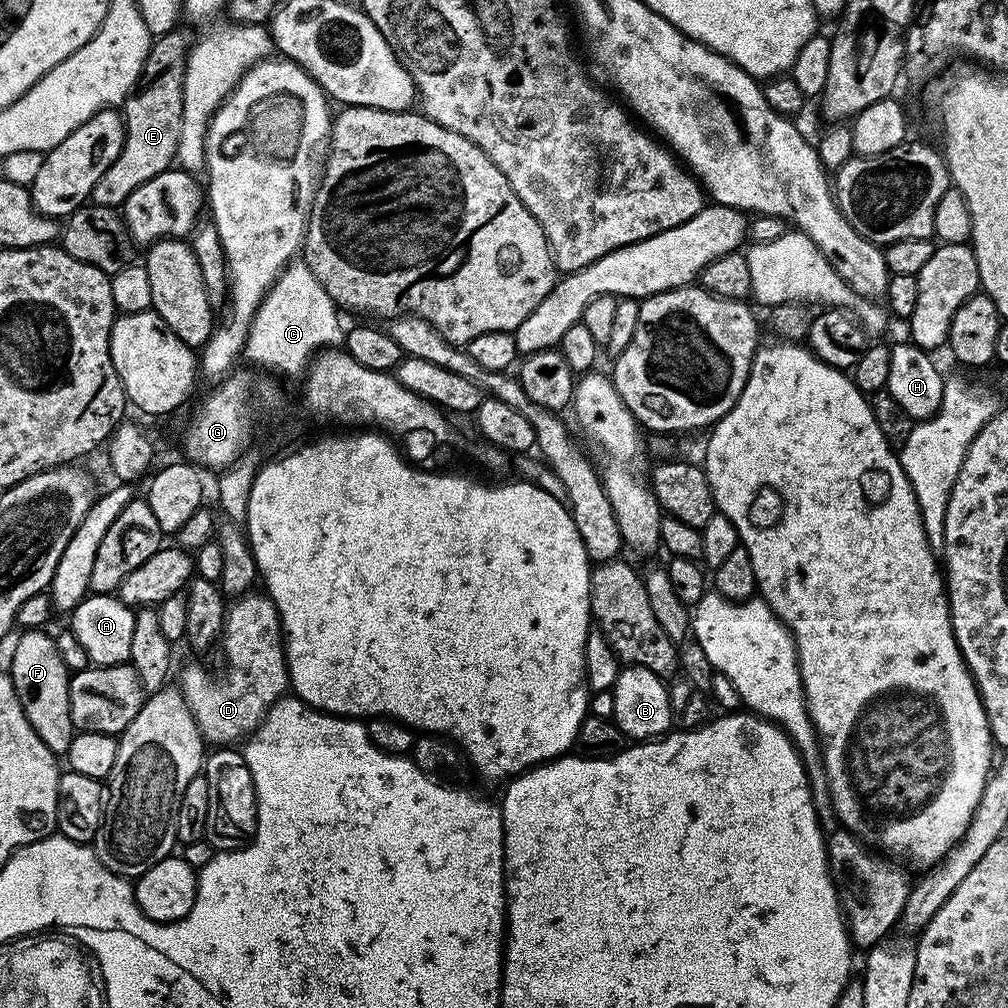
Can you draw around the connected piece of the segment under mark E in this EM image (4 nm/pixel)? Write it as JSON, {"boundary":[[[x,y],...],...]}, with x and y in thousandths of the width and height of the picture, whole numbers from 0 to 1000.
{"boundary":[[[172,30],[164,36],[154,37],[151,49],[139,71],[133,90],[121,104],[123,116],[123,144],[121,153],[97,177],[89,195],[92,203],[115,206],[142,182],[148,181],[157,173],[172,166],[177,149],[177,137],[181,137],[181,93],[185,77],[187,50],[190,47],[191,37],[180,30]]]}

